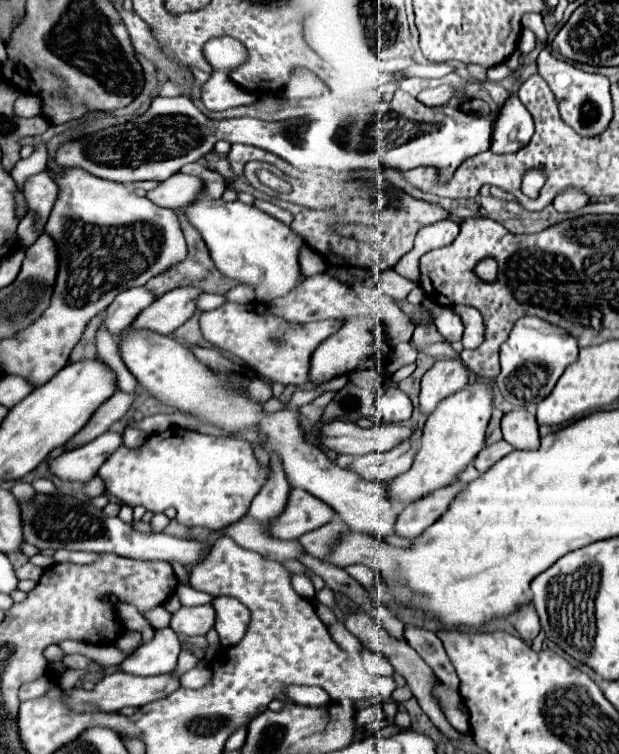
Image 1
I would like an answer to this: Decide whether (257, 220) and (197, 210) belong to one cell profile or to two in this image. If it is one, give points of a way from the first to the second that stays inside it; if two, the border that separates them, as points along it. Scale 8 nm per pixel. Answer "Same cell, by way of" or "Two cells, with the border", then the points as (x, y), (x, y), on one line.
Same cell, by way of (246, 222)

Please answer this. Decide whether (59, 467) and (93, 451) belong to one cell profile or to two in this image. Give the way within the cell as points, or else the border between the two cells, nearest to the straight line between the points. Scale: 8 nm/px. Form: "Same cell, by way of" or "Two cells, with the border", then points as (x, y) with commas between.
Same cell, by way of (76, 455)

